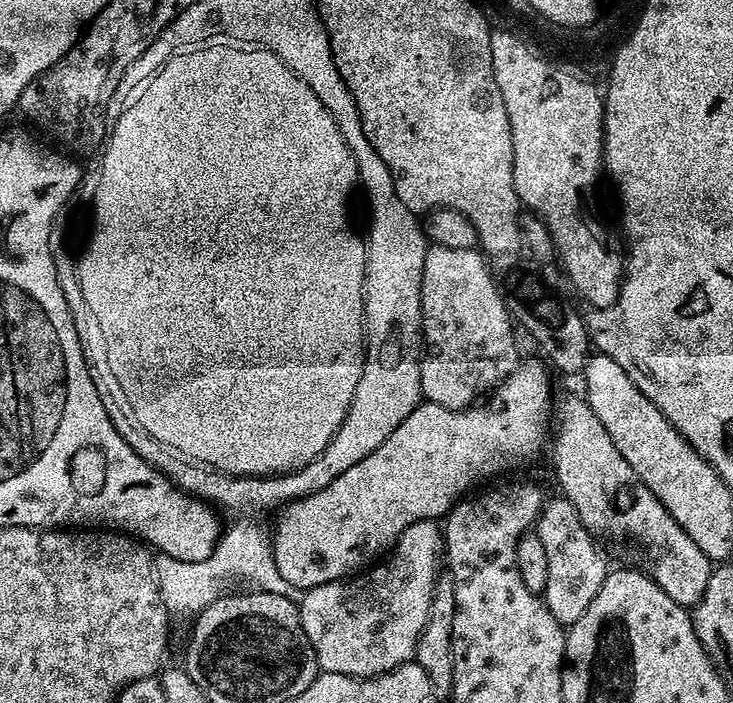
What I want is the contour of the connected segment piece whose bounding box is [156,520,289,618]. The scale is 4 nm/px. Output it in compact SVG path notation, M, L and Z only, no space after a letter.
M236 520L223 529L216 548L202 562L182 562L161 555L156 564L156 579L160 581L160 593L173 617L195 617L206 606L220 599L225 591L224 583L233 576L236 580L249 580L249 585L266 592L287 593L289 586L278 574L269 537L260 529L256 520Z

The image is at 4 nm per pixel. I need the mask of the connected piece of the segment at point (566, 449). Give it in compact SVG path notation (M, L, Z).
M579 395L568 396L564 401L557 403L554 408L554 432L556 428L556 441L552 444L552 464L556 467L556 480L560 483L563 499L569 500L578 510L578 518L588 527L589 532L597 537L613 536L616 540L637 540L644 547L644 556L648 559L647 575L661 588L674 598L683 608L691 609L706 594L706 582L710 582L710 574L714 567L713 561L694 543L694 538L670 518L666 506L654 498L650 486L634 474L630 462L618 454L618 446L610 442L610 434L606 434L606 426L598 422L598 414L588 405L587 399Z

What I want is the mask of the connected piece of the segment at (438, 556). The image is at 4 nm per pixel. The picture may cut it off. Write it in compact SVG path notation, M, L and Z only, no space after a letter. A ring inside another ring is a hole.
M419 520L406 526L386 558L373 563L363 574L307 589L301 595L304 597L299 597L298 607L302 630L306 630L306 638L310 638L316 655L317 669L367 680L369 676L380 676L409 663L416 655L416 643L430 614L439 568L442 568L441 525L436 520Z

